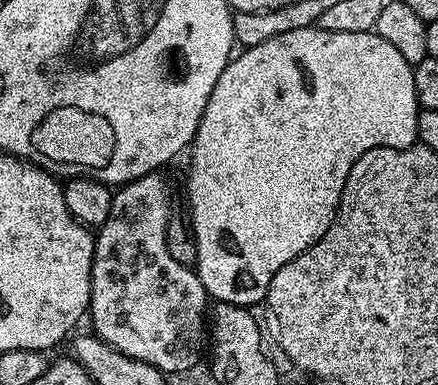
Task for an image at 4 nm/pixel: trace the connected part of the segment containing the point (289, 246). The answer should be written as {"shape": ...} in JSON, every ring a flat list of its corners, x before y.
{"shape":[[309,27,298,31,285,31,283,35,274,35,274,39,266,39,266,43,258,43,249,49,241,48,233,56,232,60,228,62,228,66,222,71,222,75,218,75,218,83,214,83,214,91,210,91,210,99,206,103,206,111,202,111,202,119,198,123,198,131,194,135,190,146,192,162,188,165,188,206,186,206,186,209,192,218,192,236,195,237,196,246,198,247,194,272,200,276,200,281,204,284,204,292,208,294,209,298,215,299,217,302,225,301,228,304,245,307,261,304,268,296,268,288,276,272,286,263,290,263,295,257,306,252,315,241,322,239,322,235,326,235,326,231,332,226,332,221,336,218,340,207,340,196,346,187,346,179,350,175,354,163,358,163,358,159,362,155,366,155,366,151,371,149,409,149,412,145,417,144,417,112,418,102,416,99,413,65,406,59,402,59,402,54,392,44,386,43,386,39,382,39,374,31,370,33,351,33,350,31,326,31,319,27]]}

